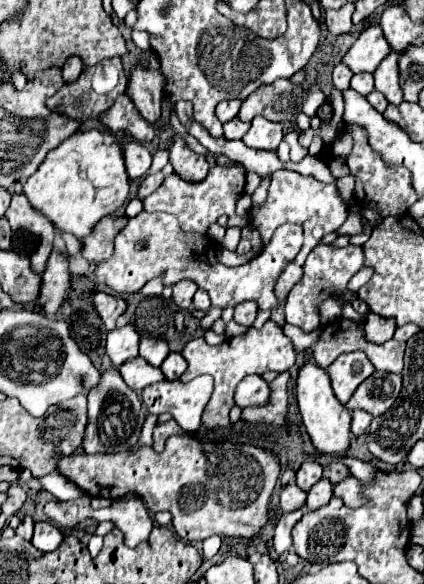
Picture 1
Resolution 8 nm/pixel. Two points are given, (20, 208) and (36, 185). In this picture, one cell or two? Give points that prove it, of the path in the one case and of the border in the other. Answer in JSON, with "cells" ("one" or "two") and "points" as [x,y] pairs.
{"cells":"two","points":[[22,194],[28,198],[28,201],[36,211],[45,215],[55,225],[57,230]]}

